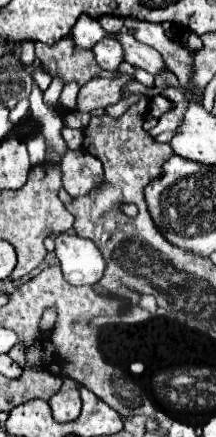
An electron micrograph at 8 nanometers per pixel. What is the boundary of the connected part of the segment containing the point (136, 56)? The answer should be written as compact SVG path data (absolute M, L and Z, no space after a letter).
M128 32L126 34L118 34L116 40L120 40L122 46L126 46L126 62L130 62L132 66L138 66L138 68L146 70L152 76L168 72L168 66L164 64L164 60L162 60L158 50L154 50L154 48L150 48L146 44L140 44Z

